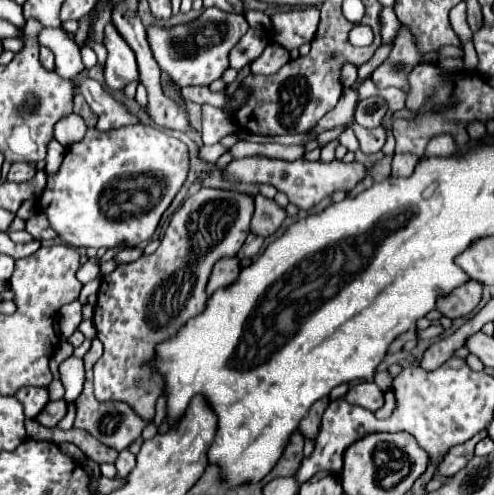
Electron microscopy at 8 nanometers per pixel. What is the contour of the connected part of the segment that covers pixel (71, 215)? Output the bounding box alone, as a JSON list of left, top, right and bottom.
[36,125,188,249]

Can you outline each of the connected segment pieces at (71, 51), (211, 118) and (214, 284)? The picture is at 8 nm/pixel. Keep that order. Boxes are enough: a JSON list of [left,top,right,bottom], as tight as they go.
[[40,29,84,79],[202,103,238,145],[206,257,238,297]]

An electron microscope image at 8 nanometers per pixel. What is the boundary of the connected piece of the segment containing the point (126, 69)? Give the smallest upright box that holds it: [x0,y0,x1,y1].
[104,23,140,91]

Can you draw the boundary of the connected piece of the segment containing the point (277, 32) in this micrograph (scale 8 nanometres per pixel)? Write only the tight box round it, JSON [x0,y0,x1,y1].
[270,9,318,51]

